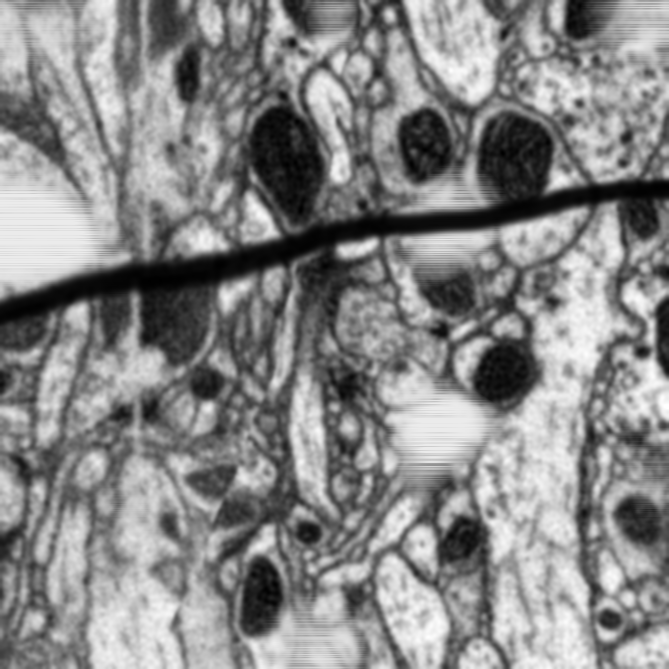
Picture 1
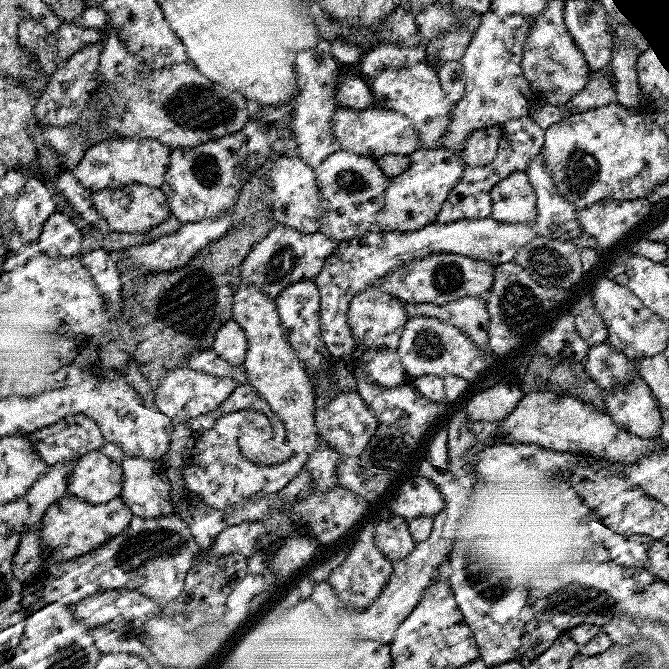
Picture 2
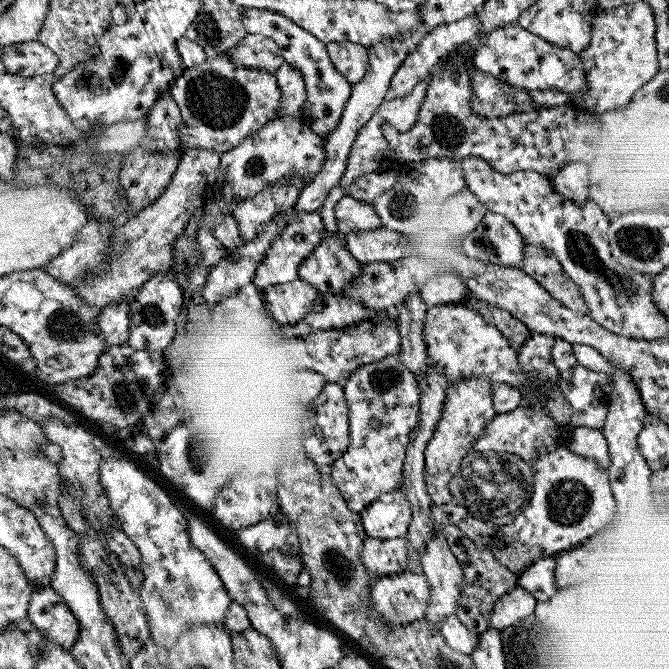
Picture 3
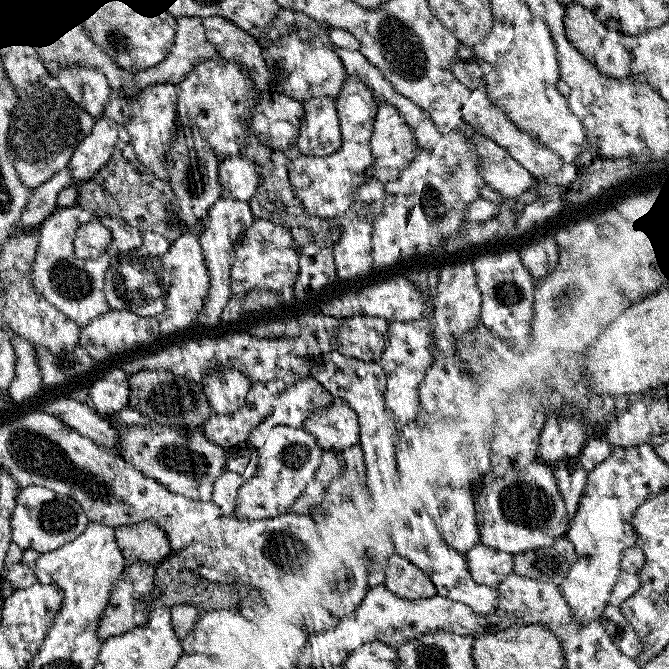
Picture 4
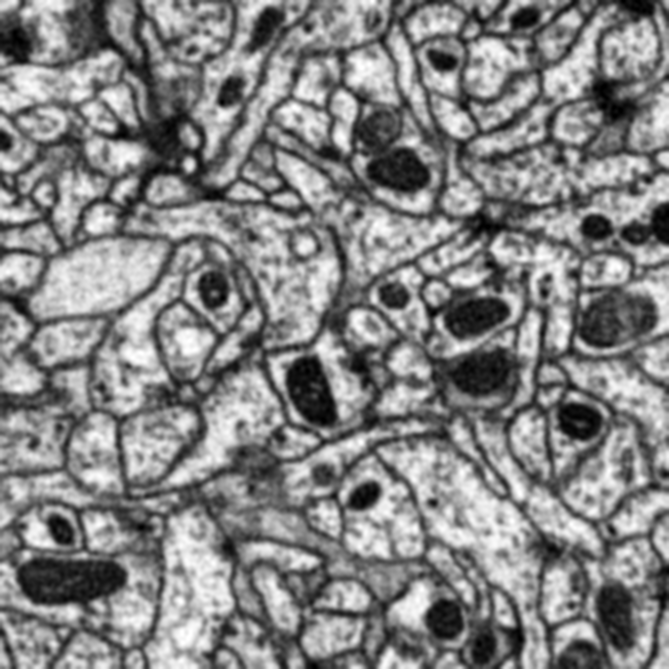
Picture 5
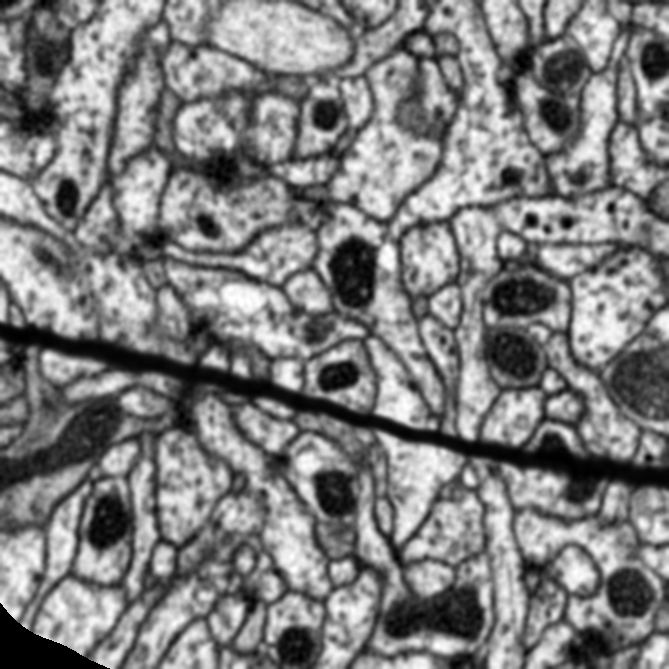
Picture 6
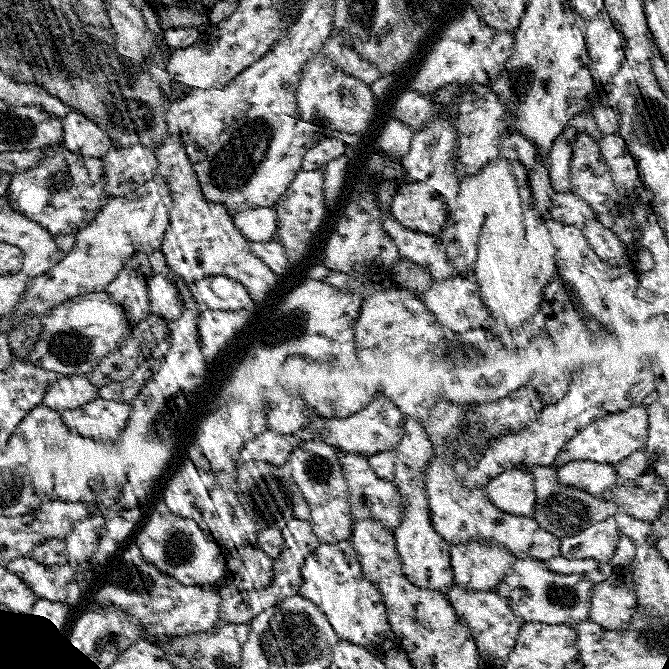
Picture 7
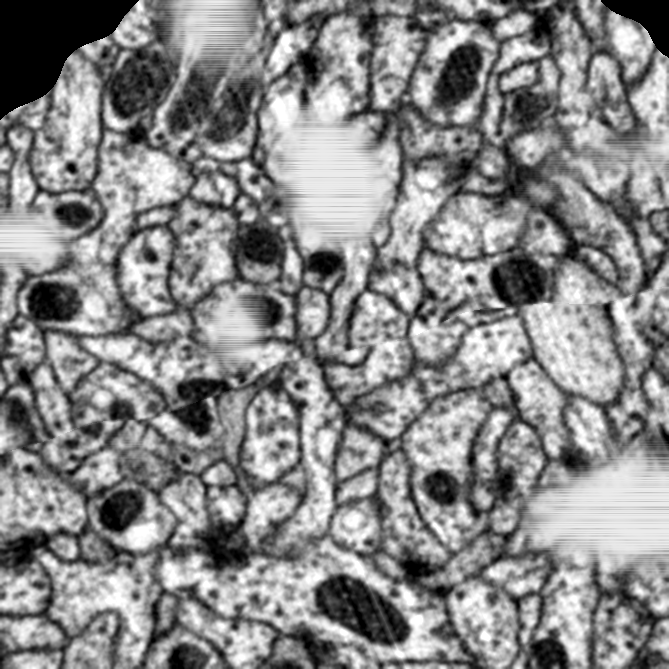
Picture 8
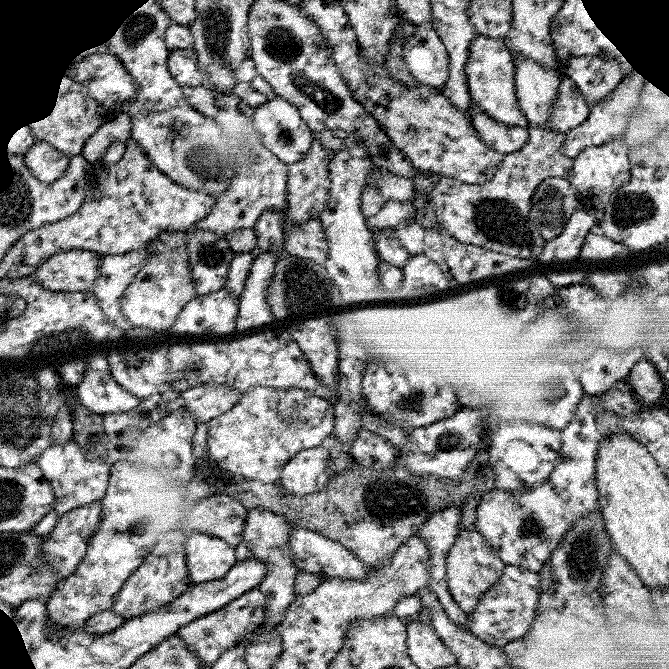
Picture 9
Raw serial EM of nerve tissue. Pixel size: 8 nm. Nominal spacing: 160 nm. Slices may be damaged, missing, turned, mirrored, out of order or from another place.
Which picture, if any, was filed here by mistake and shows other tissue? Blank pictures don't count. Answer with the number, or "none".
1

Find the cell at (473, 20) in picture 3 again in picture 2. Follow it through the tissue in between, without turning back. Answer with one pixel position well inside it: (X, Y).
(549, 262)

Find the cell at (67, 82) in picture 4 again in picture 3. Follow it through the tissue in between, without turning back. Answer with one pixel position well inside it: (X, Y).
(489, 653)

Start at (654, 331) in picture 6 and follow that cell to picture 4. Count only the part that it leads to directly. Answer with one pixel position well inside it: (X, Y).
(40, 519)

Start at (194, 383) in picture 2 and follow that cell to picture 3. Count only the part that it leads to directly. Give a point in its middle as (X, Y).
(326, 426)

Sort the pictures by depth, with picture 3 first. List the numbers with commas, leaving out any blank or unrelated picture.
3, 4, 2, 9, 5, 6, 7, 8

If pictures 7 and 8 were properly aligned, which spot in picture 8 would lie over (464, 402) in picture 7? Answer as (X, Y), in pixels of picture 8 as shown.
(477, 252)

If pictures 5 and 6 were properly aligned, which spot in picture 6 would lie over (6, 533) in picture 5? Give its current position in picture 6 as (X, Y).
(29, 186)

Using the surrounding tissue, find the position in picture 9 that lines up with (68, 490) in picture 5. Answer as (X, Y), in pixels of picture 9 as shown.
(495, 659)

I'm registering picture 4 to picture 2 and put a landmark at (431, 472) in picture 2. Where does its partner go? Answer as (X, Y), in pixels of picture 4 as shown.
(135, 427)

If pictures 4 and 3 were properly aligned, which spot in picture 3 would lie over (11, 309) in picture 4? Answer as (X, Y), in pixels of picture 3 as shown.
(620, 486)

